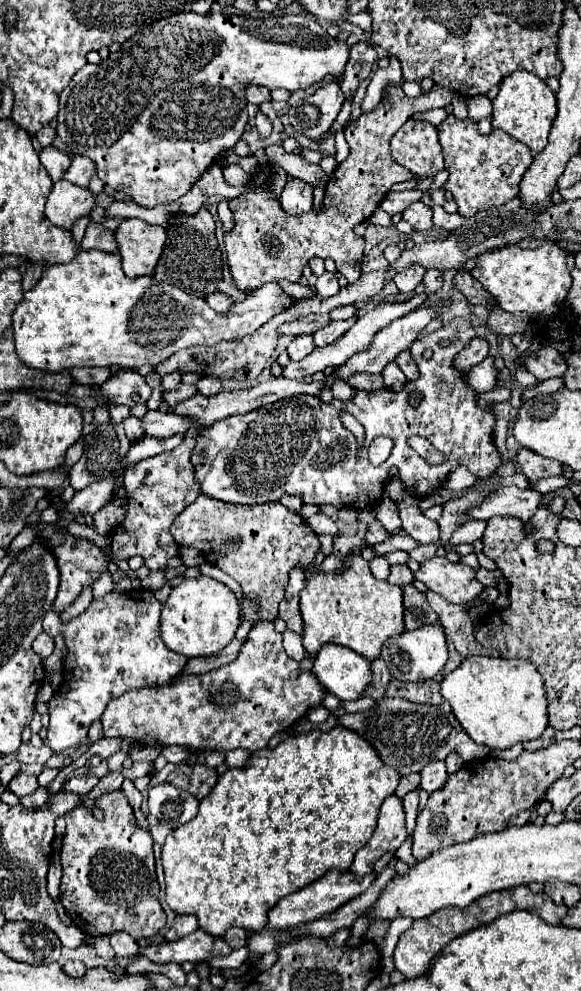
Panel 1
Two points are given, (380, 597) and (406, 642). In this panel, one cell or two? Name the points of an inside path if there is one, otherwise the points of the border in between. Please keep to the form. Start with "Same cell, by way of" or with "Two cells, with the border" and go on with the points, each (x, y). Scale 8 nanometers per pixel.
Two cells, with the border (380, 658), (385, 641), (388, 641), (391, 637), (398, 637), (404, 631)

